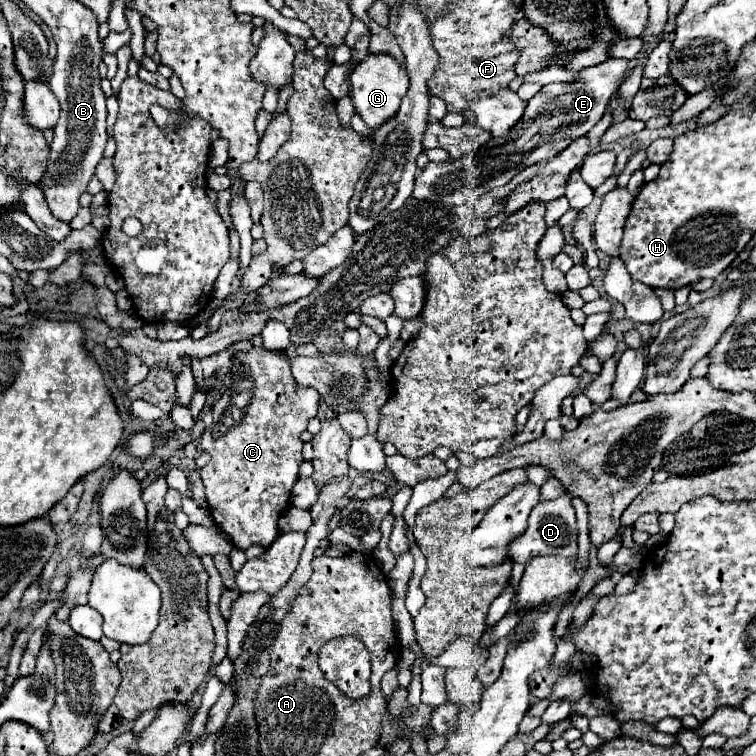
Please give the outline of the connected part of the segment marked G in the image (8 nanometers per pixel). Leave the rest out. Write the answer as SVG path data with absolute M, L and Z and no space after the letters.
M370 54L366 56L366 60L362 60L358 64L358 68L354 68L354 72L350 74L350 82L352 82L352 106L354 112L370 126L370 128L378 128L384 122L388 122L400 108L400 100L406 96L408 92L408 74L406 70L390 56L386 54Z

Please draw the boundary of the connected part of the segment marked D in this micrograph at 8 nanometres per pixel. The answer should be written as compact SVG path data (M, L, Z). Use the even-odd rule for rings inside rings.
M562 494L558 500L538 502L528 518L528 530L514 544L510 544L510 558L514 562L526 564L530 558L548 554L560 554L568 558L578 554L578 524L568 494Z

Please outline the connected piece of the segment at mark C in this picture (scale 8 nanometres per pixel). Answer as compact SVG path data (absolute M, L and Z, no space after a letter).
M252 348L250 352L238 352L238 356L232 358L230 380L226 382L224 394L220 396L220 400L218 400L218 402L214 404L214 408L212 408L212 418L214 418L214 420L212 420L212 426L206 428L206 432L204 432L202 440L200 440L200 448L212 456L212 460L208 462L208 466L204 466L204 468L200 470L200 474L202 474L204 488L206 488L206 502L208 502L210 514L212 514L212 518L214 518L216 526L218 526L222 532L226 532L226 534L230 536L230 540L232 540L232 544L234 544L236 548L246 550L246 548L252 546L252 544L264 544L264 546L268 546L268 544L272 544L272 542L278 538L278 534L280 534L280 530L278 530L278 520L280 520L280 516L286 512L286 508L290 506L290 492L292 492L292 486L294 486L296 480L298 480L298 468L300 468L300 464L304 462L304 458L302 458L300 434L306 430L308 420L314 418L316 412L318 412L318 392L314 392L314 390L310 390L310 388L302 388L302 390L294 388L294 378L292 378L292 372L290 372L290 360L288 360L288 356L278 356L276 352L266 352L264 348Z

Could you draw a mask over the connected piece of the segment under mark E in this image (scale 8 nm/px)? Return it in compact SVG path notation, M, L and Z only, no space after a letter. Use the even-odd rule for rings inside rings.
M610 58L598 66L584 68L572 82L554 82L544 86L534 98L528 100L526 112L554 112L552 116L534 118L532 122L520 120L510 134L502 138L492 138L488 146L478 150L474 156L464 156L454 162L428 162L428 166L416 176L414 198L418 200L438 200L444 204L472 204L482 194L508 184L518 172L530 164L548 160L568 148L576 138L590 132L590 128L604 116L610 96L618 90L618 80L626 72L628 60Z

